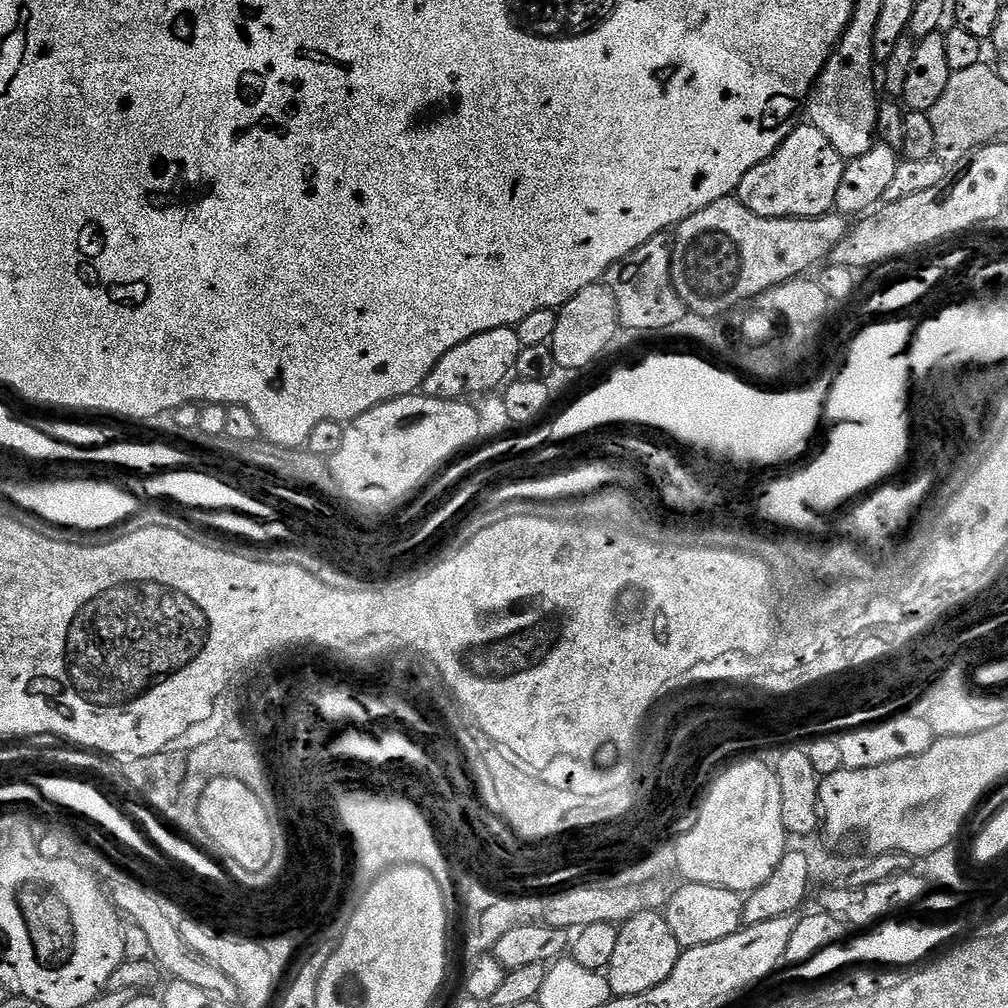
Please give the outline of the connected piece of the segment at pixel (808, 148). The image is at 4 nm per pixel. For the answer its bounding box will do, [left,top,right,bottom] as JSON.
[738,122,844,218]

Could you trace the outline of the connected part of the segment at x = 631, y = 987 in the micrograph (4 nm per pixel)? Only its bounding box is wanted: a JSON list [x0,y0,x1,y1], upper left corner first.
[606,910,682,997]

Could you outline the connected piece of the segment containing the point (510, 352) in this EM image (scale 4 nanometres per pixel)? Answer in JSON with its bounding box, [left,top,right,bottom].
[423,327,520,400]

